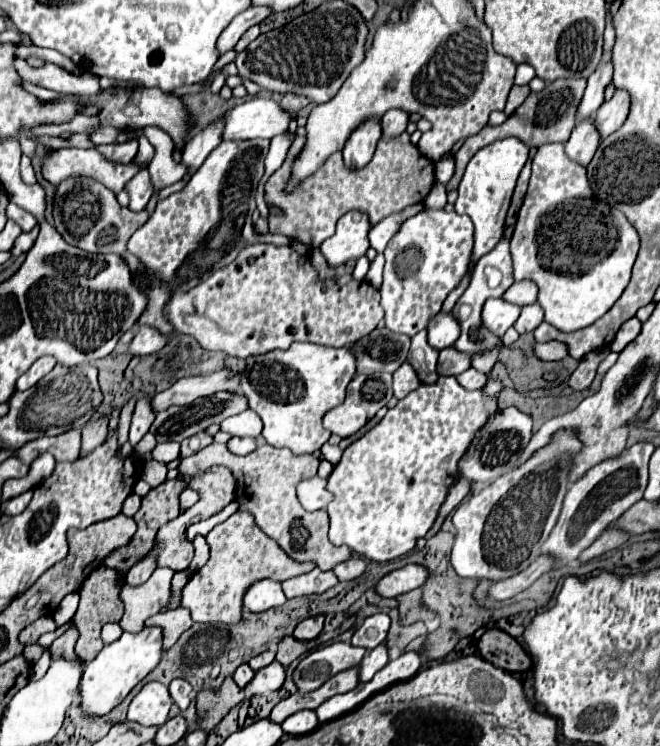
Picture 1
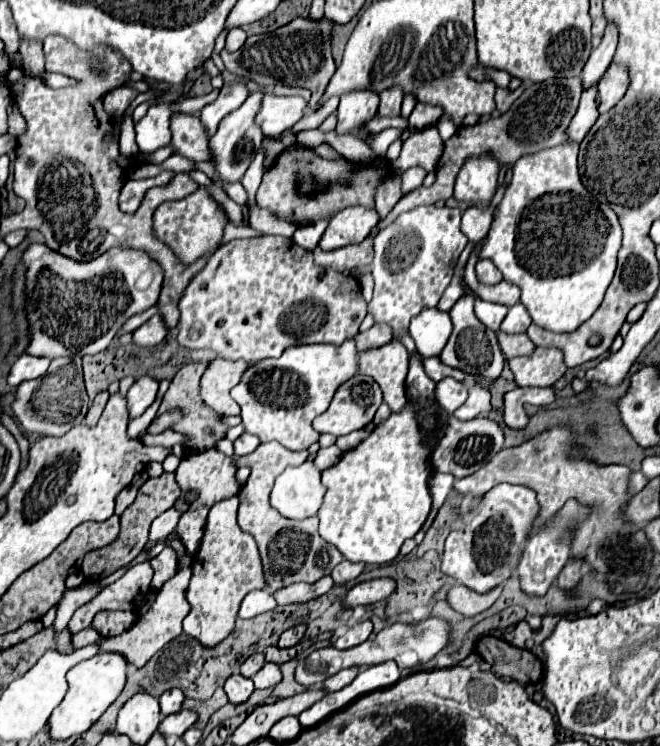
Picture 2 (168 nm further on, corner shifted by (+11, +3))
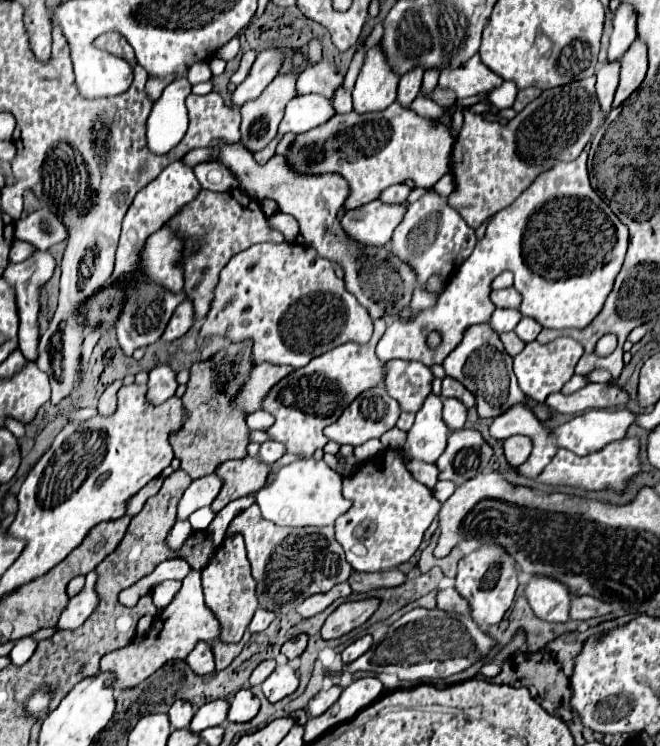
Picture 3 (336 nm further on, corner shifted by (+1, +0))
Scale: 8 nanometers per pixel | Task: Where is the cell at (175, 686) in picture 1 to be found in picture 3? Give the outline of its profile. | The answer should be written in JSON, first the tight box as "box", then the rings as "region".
{"box":[168,701,192,729],"region":[[[174,701],[174,705],[170,707],[168,711],[168,717],[170,717],[170,723],[172,723],[172,729],[186,729],[190,725],[190,719],[192,719],[192,705],[188,701]]]}

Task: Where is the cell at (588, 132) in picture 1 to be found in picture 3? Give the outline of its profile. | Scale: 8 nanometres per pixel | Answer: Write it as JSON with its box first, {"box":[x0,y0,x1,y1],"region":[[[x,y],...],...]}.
{"box":[596,63,620,111],"region":[[[604,63],[598,71],[596,71],[596,97],[600,103],[602,111],[610,111],[612,99],[614,99],[614,91],[618,87],[618,73],[620,73],[620,63]]]}

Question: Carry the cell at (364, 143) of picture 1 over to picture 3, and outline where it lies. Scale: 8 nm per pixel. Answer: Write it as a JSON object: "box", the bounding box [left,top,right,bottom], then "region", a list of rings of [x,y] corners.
{"box":[352,45,398,113],"region":[[[376,45],[368,51],[356,87],[352,91],[354,111],[372,113],[388,109],[396,101],[396,87],[398,77],[388,69],[382,49]]]}

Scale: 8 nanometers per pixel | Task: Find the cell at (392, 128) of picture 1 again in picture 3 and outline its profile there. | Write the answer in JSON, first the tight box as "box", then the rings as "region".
{"box":[396,67,422,109],"region":[[[416,67],[416,71],[408,71],[402,79],[400,79],[400,85],[398,85],[398,97],[396,101],[408,109],[410,103],[416,99],[416,95],[420,93],[420,83],[422,83],[422,67]]]}

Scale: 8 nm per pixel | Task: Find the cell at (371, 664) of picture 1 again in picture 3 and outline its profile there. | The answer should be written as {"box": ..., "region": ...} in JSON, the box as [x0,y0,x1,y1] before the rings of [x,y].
{"box":[308,685,344,717],"region":[[[332,685],[330,689],[326,689],[326,691],[320,691],[312,701],[310,701],[310,705],[308,705],[308,709],[310,709],[310,713],[316,717],[316,715],[322,715],[338,697],[340,697],[340,691],[342,691],[344,687],[342,685]]]}

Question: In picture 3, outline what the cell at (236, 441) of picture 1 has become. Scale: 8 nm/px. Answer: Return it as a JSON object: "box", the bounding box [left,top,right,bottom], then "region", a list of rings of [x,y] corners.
{"box":[258,441,284,465],"region":[[[264,441],[264,443],[260,445],[260,451],[258,451],[260,461],[264,461],[264,463],[268,463],[268,465],[272,465],[274,461],[278,461],[282,455],[284,455],[284,447],[282,447],[282,443],[278,443],[278,441]]]}

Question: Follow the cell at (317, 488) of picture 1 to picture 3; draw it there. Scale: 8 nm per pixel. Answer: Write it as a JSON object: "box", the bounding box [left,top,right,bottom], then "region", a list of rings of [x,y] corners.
{"box":[256,459,350,527],"region":[[[306,459],[282,467],[276,473],[274,483],[262,487],[256,493],[256,503],[260,505],[264,519],[270,519],[272,523],[288,527],[304,527],[304,525],[326,527],[332,525],[334,519],[338,519],[338,515],[342,515],[342,511],[350,507],[350,501],[342,497],[340,489],[342,489],[342,477],[334,469],[330,469],[324,461]]]}

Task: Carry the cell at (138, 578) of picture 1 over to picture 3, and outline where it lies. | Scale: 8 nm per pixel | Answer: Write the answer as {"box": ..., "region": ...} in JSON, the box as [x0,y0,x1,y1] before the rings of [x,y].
{"box":[176,475,222,521],"region":[[[204,475],[200,479],[194,479],[178,503],[178,517],[176,519],[186,521],[196,509],[208,507],[216,499],[220,487],[222,487],[222,483],[220,483],[218,475]]]}

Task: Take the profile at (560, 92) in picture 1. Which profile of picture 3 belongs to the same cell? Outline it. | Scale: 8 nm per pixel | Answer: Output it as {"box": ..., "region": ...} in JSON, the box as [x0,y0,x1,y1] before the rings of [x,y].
{"box":[448,77,602,229],"region":[[[588,77],[546,89],[506,125],[464,111],[464,127],[456,137],[450,157],[454,191],[448,195],[448,205],[454,207],[470,227],[478,229],[490,215],[510,205],[538,173],[550,169],[556,161],[576,159],[602,121],[594,83],[596,77]]]}

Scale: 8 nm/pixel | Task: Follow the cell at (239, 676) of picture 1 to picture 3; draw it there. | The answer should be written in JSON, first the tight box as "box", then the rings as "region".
{"box":[228,689,260,723],"region":[[[240,689],[230,703],[228,719],[236,723],[244,723],[244,721],[250,721],[258,713],[258,709],[260,709],[260,699],[252,695],[250,689]]]}

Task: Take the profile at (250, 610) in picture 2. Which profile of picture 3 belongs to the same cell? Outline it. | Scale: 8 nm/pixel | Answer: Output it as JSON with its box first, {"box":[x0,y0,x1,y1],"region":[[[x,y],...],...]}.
{"box":[250,609,274,633],"region":[[[258,609],[256,613],[254,613],[254,617],[252,617],[252,621],[250,621],[250,631],[252,633],[260,633],[260,631],[264,631],[272,621],[274,621],[274,613],[272,611],[268,611],[268,609]]]}

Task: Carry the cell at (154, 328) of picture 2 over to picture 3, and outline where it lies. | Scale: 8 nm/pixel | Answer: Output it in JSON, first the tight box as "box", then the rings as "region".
{"box":[160,299,194,341],"region":[[[184,299],[184,301],[180,303],[180,307],[174,311],[174,315],[172,315],[168,327],[164,329],[160,341],[174,341],[174,339],[182,337],[182,335],[192,327],[192,323],[194,323],[192,313],[194,313],[194,311],[192,311],[192,307],[190,307],[190,301]]]}

